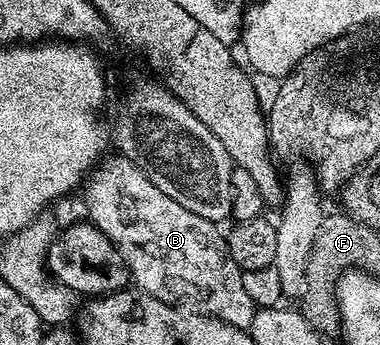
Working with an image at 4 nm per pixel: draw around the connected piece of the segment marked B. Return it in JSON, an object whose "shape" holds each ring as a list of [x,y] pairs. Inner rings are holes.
{"shape":[[[121,154],[112,156],[99,163],[89,173],[84,184],[86,208],[90,211],[89,223],[95,224],[117,245],[127,268],[130,269],[131,281],[150,296],[167,302],[191,300],[192,303],[199,304],[194,306],[201,309],[205,315],[214,316],[237,328],[249,329],[256,305],[244,290],[243,271],[228,250],[223,229],[218,229],[221,227],[215,221],[200,218],[200,214],[192,214],[192,210],[180,206],[180,202],[168,198],[168,194],[164,194],[164,190],[160,190],[160,186],[156,186],[156,182],[148,178],[144,169],[136,166],[125,156]]]}

